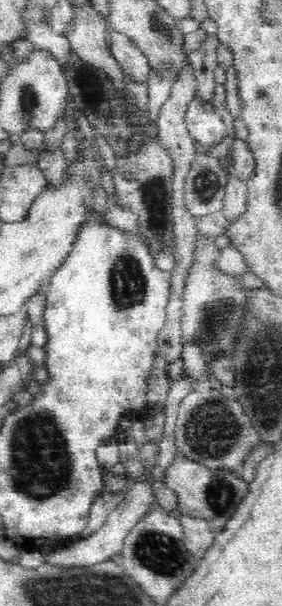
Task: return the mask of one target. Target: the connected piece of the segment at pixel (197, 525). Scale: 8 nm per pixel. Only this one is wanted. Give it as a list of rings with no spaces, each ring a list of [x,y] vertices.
[[[182,515],[179,518],[183,529],[184,545],[196,559],[203,558],[207,549],[213,544],[215,532],[206,520]]]

